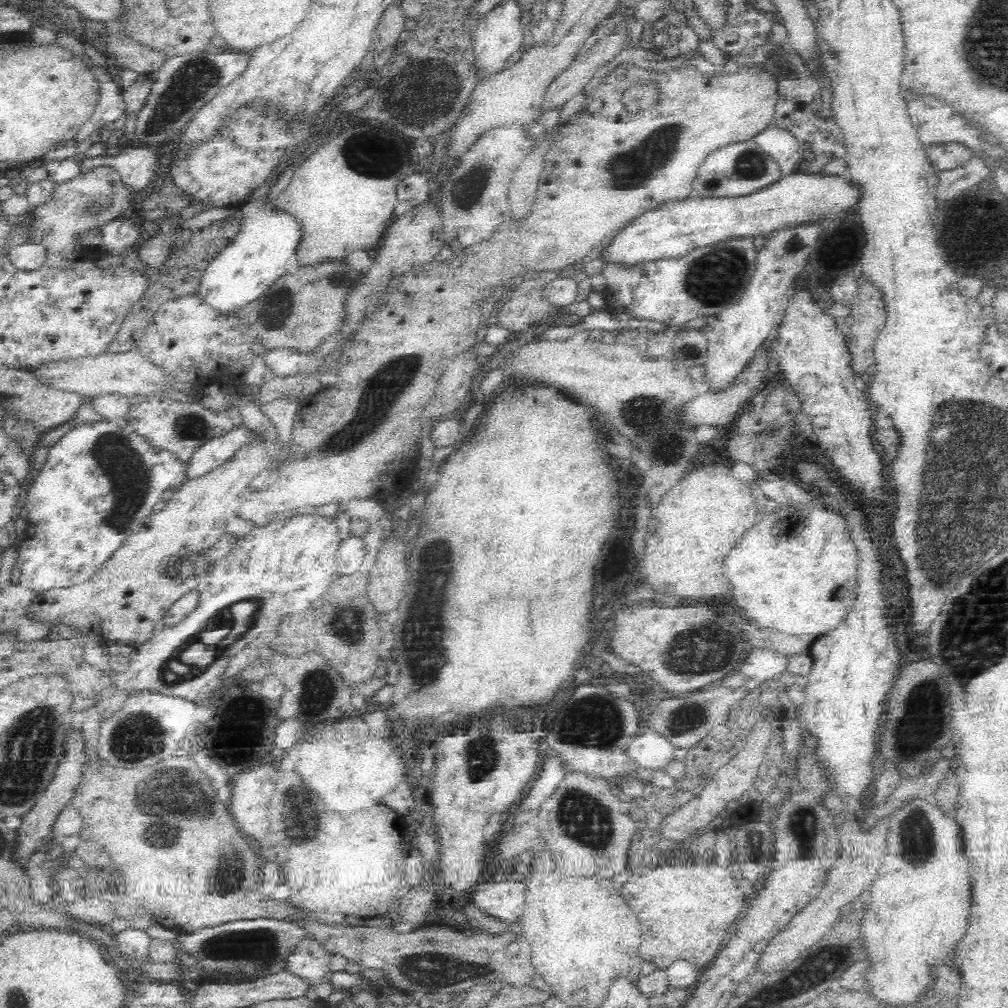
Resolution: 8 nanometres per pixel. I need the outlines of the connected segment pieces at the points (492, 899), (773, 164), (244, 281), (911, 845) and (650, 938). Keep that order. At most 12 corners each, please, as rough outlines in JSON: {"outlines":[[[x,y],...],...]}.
{"outlines":[[[526,880],[492,882],[471,902],[486,914],[518,922]],[[752,138],[716,149],[692,199],[740,198],[780,182],[780,165]],[[268,194],[248,201],[237,234],[209,262],[197,294],[224,314],[280,276],[300,222]],[[932,798],[887,809],[862,928],[906,1003],[966,932],[970,860]],[[664,866],[620,894],[641,960],[704,969],[746,908],[730,870]]]}

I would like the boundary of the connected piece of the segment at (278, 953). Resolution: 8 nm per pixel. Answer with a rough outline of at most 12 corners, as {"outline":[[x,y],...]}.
{"outline":[[259,918],[181,934],[203,970],[282,971],[308,933]]}

